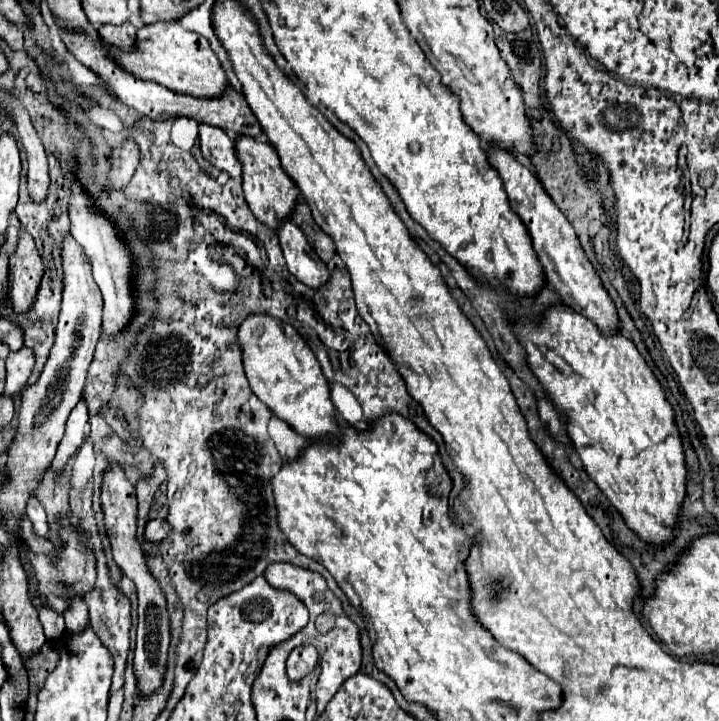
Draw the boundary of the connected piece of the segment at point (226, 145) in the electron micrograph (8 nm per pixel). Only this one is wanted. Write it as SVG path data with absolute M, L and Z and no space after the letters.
M200 126L200 148L204 158L222 172L228 172L232 178L242 174L242 164L236 156L234 140L216 126Z

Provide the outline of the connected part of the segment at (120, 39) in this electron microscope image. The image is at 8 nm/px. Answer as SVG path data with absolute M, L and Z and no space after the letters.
M130 22L122 24L122 26L102 26L100 30L100 36L106 44L114 46L114 48L122 48L124 52L130 52L134 50L134 42L136 42L136 26L132 26Z

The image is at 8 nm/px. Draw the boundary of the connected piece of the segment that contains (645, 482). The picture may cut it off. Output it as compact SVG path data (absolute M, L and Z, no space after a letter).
M568 306L550 308L540 324L520 320L514 324L514 332L528 352L528 364L534 376L540 380L552 402L568 416L568 434L588 476L642 542L650 546L666 546L666 542L672 542L676 538L672 526L682 514L688 478L682 438L674 420L674 410L636 346L620 332L604 338L588 318L576 314Z

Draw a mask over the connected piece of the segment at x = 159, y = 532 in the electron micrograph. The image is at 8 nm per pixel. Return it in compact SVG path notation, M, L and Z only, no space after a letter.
M156 518L156 520L150 520L146 524L146 534L144 536L146 536L148 542L160 542L168 534L170 534L170 524L164 518Z

